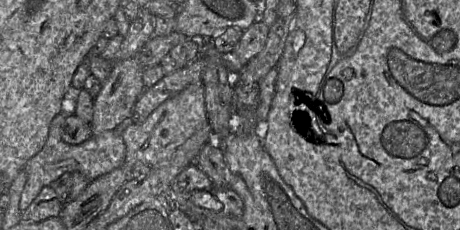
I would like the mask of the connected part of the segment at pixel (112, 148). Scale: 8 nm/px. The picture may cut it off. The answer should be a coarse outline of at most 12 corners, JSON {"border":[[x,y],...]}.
{"border":[[71,107],[54,117],[45,145],[24,167],[26,211],[64,173],[91,182],[120,167],[124,140],[113,130],[79,145],[62,139]]}

